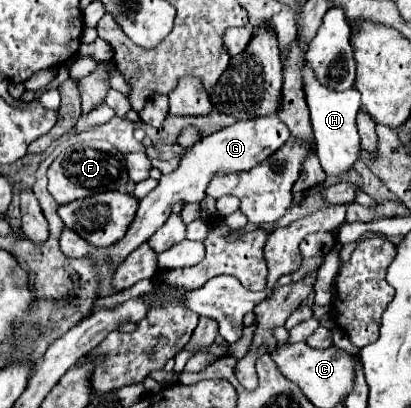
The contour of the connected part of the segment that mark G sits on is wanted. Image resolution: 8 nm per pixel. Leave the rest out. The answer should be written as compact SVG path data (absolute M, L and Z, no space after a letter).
M279 117L247 119L247 121L239 121L231 127L225 127L217 133L207 135L189 153L185 153L181 165L173 173L163 175L159 179L157 189L153 189L147 197L143 197L139 201L139 209L137 209L135 219L129 225L125 237L119 243L115 243L109 251L109 265L121 265L125 261L125 257L129 253L133 253L133 249L141 247L141 243L145 243L169 219L169 211L177 201L183 199L185 203L201 203L201 199L205 197L205 189L213 175L253 169L257 163L263 163L269 155L273 155L289 137L291 137L291 133Z

